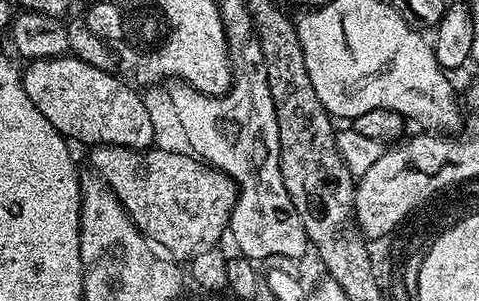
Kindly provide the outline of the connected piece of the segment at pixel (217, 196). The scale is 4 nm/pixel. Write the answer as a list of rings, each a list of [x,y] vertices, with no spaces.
[[[111,143],[95,146],[90,155],[90,163],[94,166],[93,174],[104,180],[112,189],[112,193],[116,193],[128,217],[141,229],[151,244],[157,245],[175,261],[189,261],[221,244],[222,235],[224,239],[230,225],[234,203],[238,200],[238,185],[223,171],[193,154],[181,155],[178,151],[154,150],[143,153],[133,147],[116,147]]]

